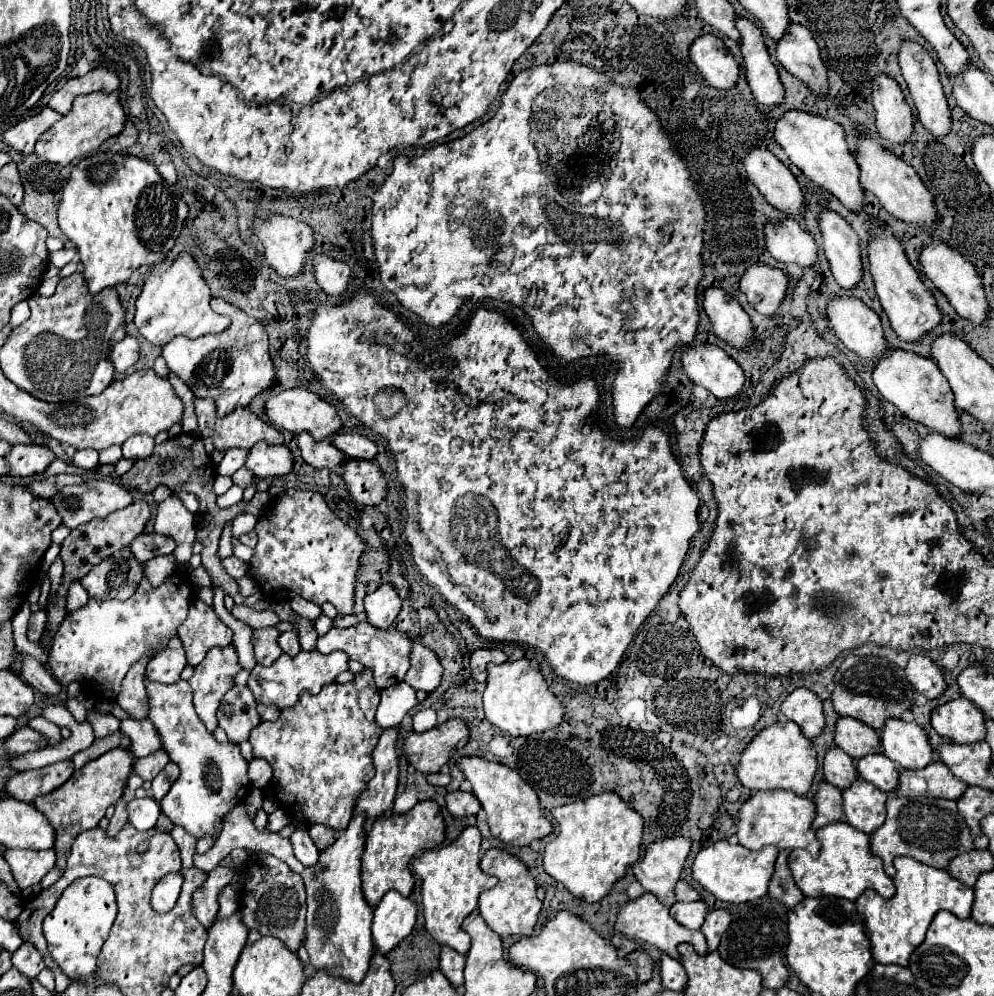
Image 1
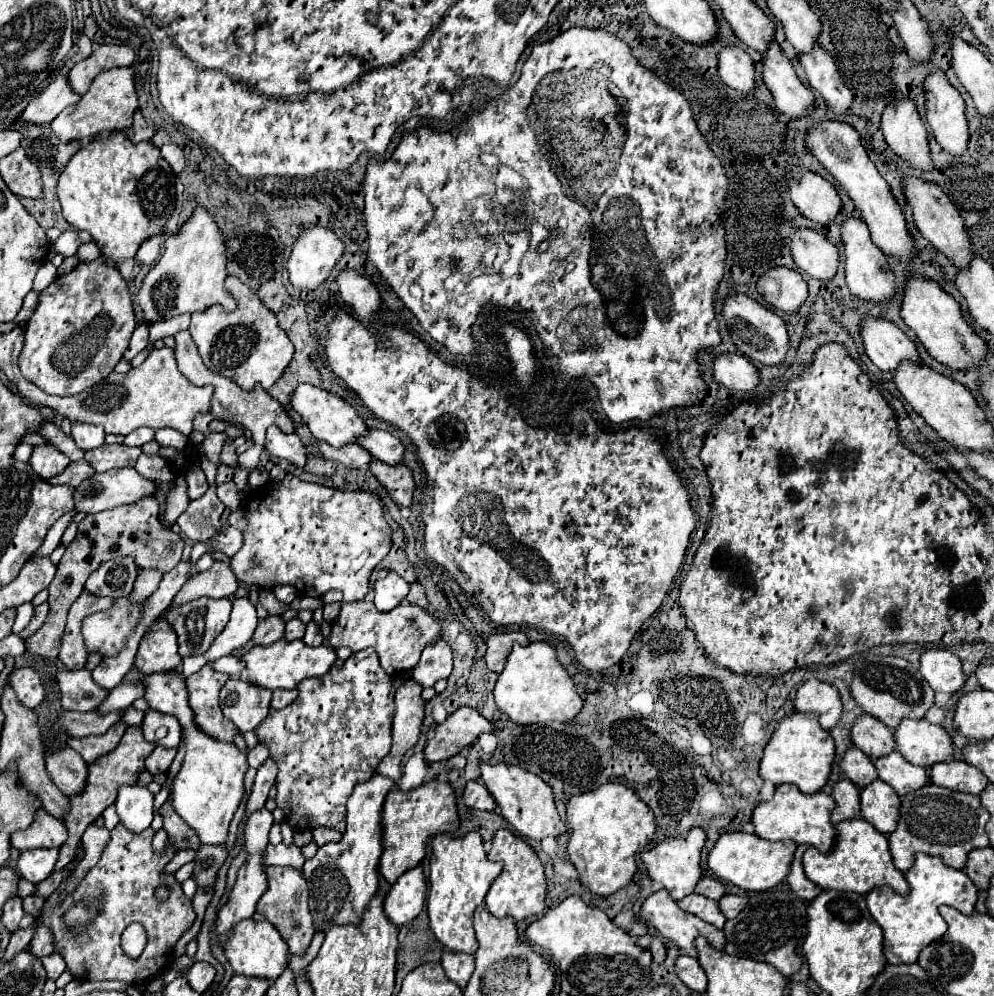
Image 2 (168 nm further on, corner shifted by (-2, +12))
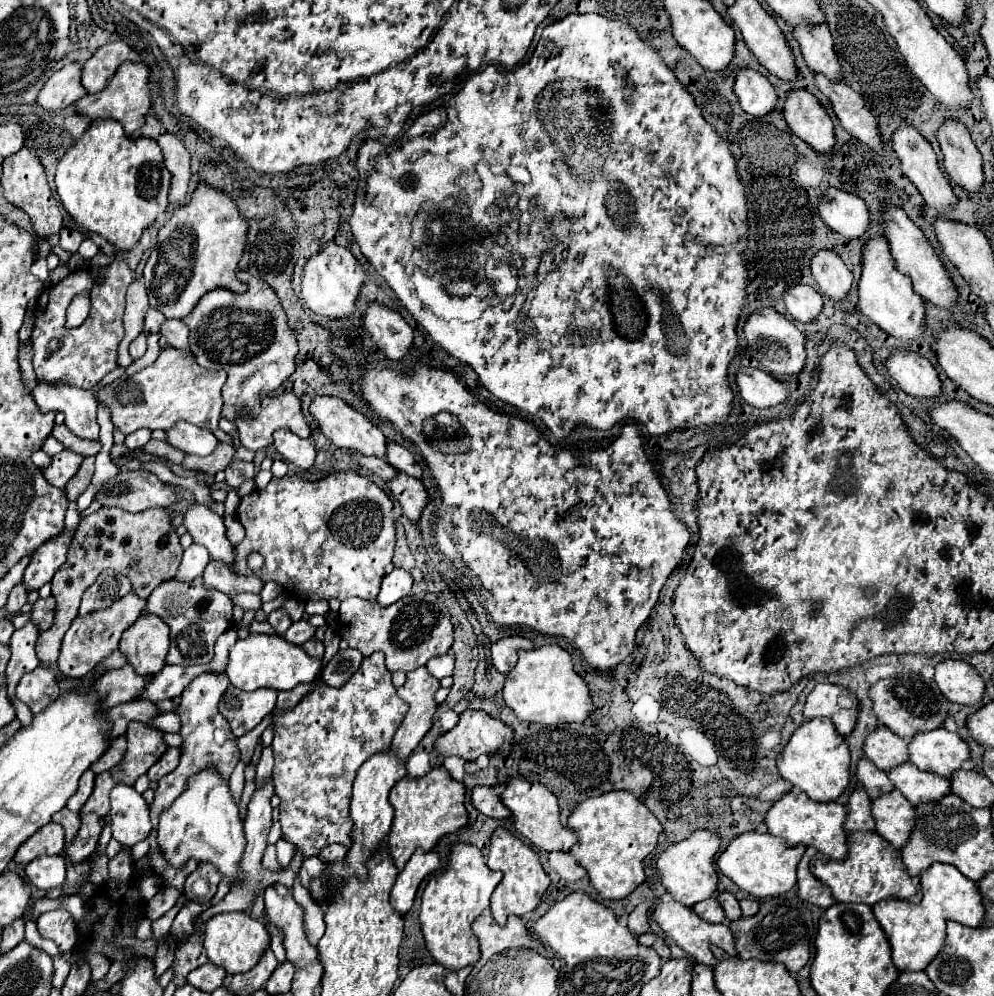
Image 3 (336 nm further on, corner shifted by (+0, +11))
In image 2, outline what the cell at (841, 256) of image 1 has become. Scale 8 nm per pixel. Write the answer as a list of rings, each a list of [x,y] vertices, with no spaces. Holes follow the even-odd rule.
[[[847,217],[841,223],[841,241],[845,245],[845,279],[847,279],[847,287],[853,295],[857,295],[859,299],[867,299],[867,301],[887,301],[893,297],[895,293],[895,277],[887,265],[885,255],[881,253],[879,247],[875,247],[875,243],[869,237],[867,225],[863,225],[861,219],[855,217]]]

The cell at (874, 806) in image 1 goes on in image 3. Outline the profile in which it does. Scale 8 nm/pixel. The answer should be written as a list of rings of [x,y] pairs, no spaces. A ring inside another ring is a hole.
[[[893,790],[873,800],[873,818],[877,822],[877,834],[901,850],[913,832],[915,808],[899,790]]]

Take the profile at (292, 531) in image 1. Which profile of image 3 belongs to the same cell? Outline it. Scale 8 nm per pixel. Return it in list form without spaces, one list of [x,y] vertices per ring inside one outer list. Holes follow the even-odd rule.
[[[353,470],[331,472],[315,482],[303,480],[295,474],[273,478],[267,488],[253,490],[249,496],[241,498],[237,518],[247,534],[237,546],[235,570],[243,576],[259,576],[263,582],[273,580],[283,586],[287,594],[293,594],[293,598],[303,602],[331,598],[345,600],[351,596],[375,600],[385,576],[385,566],[391,564],[395,548],[395,520],[391,518],[391,510],[391,498],[377,484]],[[251,552],[259,552],[265,558],[263,566],[257,570],[247,566],[247,556]]]

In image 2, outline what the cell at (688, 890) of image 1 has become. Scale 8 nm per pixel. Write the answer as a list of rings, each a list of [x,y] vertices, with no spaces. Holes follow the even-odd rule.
[[[701,877],[699,879],[699,883],[695,885],[695,893],[699,893],[699,895],[705,895],[705,897],[709,897],[709,899],[721,899],[723,895],[725,895],[725,887],[723,887],[723,883],[721,881],[717,881],[717,879],[711,879],[711,877]]]

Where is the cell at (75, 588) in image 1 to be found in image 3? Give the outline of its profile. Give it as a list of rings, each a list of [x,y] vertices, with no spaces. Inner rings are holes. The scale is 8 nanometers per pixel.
[[[129,592],[127,596],[117,600],[109,610],[99,610],[99,612],[93,612],[85,618],[77,616],[63,638],[61,656],[57,662],[59,670],[69,678],[87,676],[101,660],[105,660],[113,650],[117,650],[123,630],[127,630],[143,614],[145,604],[147,604],[147,600],[141,600],[135,592]]]

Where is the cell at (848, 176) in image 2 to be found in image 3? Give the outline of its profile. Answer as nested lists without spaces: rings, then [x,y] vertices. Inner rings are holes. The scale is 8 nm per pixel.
[[[885,208],[883,220],[885,220],[885,230],[887,230],[887,240],[889,240],[889,246],[891,246],[891,254],[897,260],[897,268],[901,268],[901,272],[911,276],[913,290],[921,298],[925,298],[927,302],[953,312],[955,306],[959,304],[959,288],[955,286],[953,278],[945,270],[943,262],[939,260],[937,252],[933,250],[929,240],[923,236],[923,232],[909,220],[909,216],[901,208]]]

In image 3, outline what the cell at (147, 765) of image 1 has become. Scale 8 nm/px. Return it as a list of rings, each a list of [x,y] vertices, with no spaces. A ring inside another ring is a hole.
[[[169,748],[169,750],[149,768],[149,772],[147,772],[149,780],[151,780],[151,782],[157,782],[157,780],[161,780],[165,774],[173,772],[173,770],[177,768],[177,764],[179,764],[179,756],[181,756],[181,750],[179,750],[179,748]]]

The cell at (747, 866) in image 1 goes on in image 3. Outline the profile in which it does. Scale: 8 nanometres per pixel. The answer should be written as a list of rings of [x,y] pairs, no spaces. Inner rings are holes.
[[[745,832],[737,836],[729,848],[719,856],[719,870],[729,876],[747,894],[765,900],[789,892],[797,882],[797,864],[805,852],[805,846],[789,846],[785,840],[761,832]]]

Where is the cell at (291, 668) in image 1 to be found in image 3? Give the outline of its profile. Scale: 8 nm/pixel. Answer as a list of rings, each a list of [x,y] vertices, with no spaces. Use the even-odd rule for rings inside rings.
[[[249,634],[243,640],[237,640],[237,644],[229,652],[229,664],[225,668],[225,674],[229,676],[231,684],[241,690],[257,690],[257,688],[275,688],[275,690],[291,690],[297,684],[313,682],[319,674],[321,662],[315,658],[309,658],[305,650],[297,644],[287,642],[285,638],[277,634]]]

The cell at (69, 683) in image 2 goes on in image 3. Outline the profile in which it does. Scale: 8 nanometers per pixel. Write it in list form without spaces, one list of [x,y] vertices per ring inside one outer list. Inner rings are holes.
[[[125,664],[123,668],[109,670],[101,678],[97,678],[95,688],[105,698],[103,706],[113,708],[117,704],[137,700],[149,680],[153,680],[153,676],[139,676],[131,664]]]

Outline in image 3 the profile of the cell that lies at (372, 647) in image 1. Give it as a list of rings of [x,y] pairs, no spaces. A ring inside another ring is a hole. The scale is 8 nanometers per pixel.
[[[433,592],[409,594],[387,608],[379,606],[377,600],[347,598],[341,602],[339,622],[341,638],[345,638],[351,648],[361,650],[365,656],[383,652],[391,672],[411,672],[413,668],[425,666],[429,658],[447,654],[453,644],[453,624],[449,610]]]

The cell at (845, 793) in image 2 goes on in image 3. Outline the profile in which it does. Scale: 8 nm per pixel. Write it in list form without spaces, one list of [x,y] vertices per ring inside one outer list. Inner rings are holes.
[[[857,786],[857,790],[849,796],[849,816],[845,822],[847,832],[873,832],[875,830],[875,818],[871,816],[871,798],[867,792]]]

